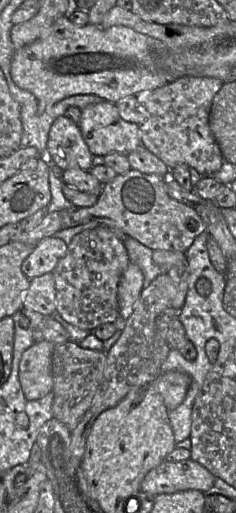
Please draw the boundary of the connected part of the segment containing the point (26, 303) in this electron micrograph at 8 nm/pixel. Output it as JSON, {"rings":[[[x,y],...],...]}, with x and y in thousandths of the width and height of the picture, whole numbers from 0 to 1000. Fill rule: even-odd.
{"rings":[[[220,532],[127,544],[127,558],[97,577],[97,600],[208,616],[237,608],[237,563]]]}

